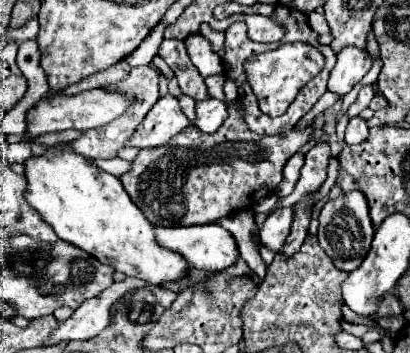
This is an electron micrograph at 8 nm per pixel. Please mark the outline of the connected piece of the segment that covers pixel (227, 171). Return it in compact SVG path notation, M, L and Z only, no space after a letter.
M230 102L228 105L229 116L221 124L221 130L215 134L199 134L195 126L189 126L187 130L179 132L175 138L171 138L171 144L141 150L137 158L131 162L131 170L121 174L119 180L125 186L131 200L143 210L149 222L155 226L201 226L201 224L215 224L217 220L237 214L241 210L251 210L261 198L273 194L281 182L281 172L285 162L303 146L309 142L313 126L305 132L289 130L287 134L277 136L259 136L251 130L247 130L247 124L236 111L236 104Z

